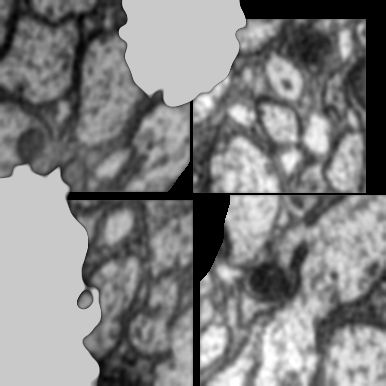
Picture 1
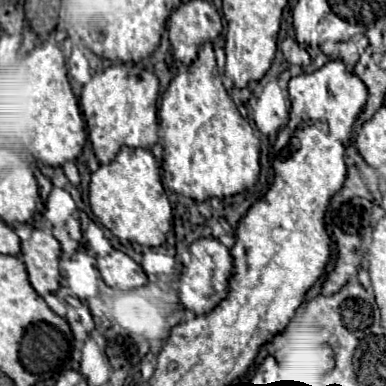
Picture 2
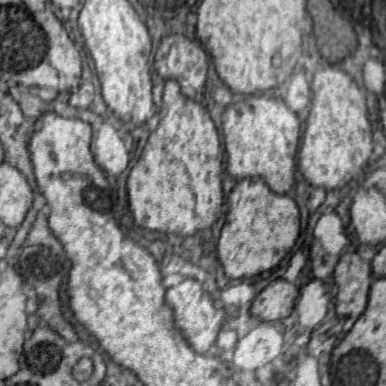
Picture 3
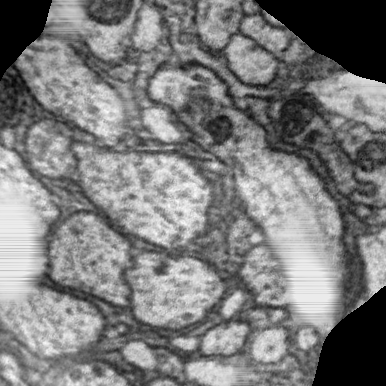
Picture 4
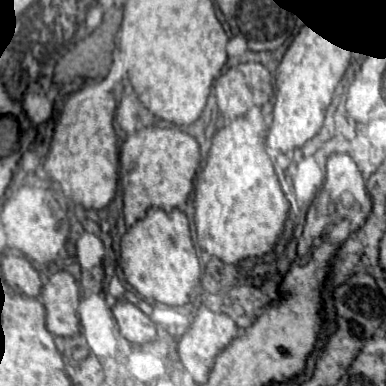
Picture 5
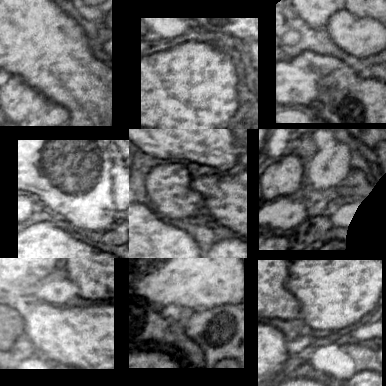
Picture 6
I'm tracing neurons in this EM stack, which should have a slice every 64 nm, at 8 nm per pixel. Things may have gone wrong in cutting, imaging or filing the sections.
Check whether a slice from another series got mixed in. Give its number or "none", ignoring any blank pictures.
none

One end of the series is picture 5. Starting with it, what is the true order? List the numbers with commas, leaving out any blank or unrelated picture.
5, 4, 6, 3, 2, 1

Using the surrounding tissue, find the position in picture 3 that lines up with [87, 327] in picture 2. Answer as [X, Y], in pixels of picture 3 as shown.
[310, 353]

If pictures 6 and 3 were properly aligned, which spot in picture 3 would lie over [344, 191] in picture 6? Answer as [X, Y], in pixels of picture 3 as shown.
[283, 364]

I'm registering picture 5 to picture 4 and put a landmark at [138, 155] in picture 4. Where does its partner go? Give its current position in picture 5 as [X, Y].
[272, 173]

